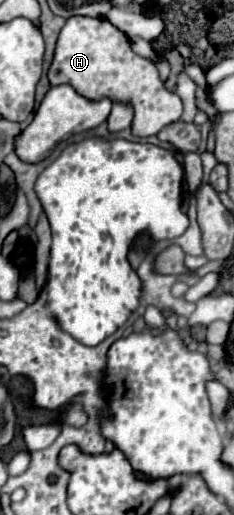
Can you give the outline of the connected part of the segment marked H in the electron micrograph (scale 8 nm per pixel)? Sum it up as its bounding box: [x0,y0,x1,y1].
[48,16,182,138]

